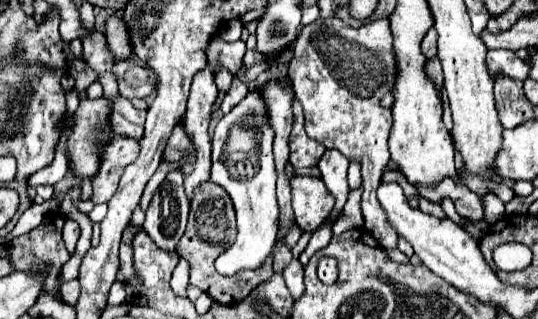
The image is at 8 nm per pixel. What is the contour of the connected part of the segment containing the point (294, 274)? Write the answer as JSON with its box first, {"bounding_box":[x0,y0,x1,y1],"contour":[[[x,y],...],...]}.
{"bounding_box":[283,259,303,299],"contour":[[[293,259],[287,269],[283,271],[283,277],[285,277],[285,285],[291,293],[293,299],[299,299],[299,295],[303,295],[303,267],[297,259]]]}

